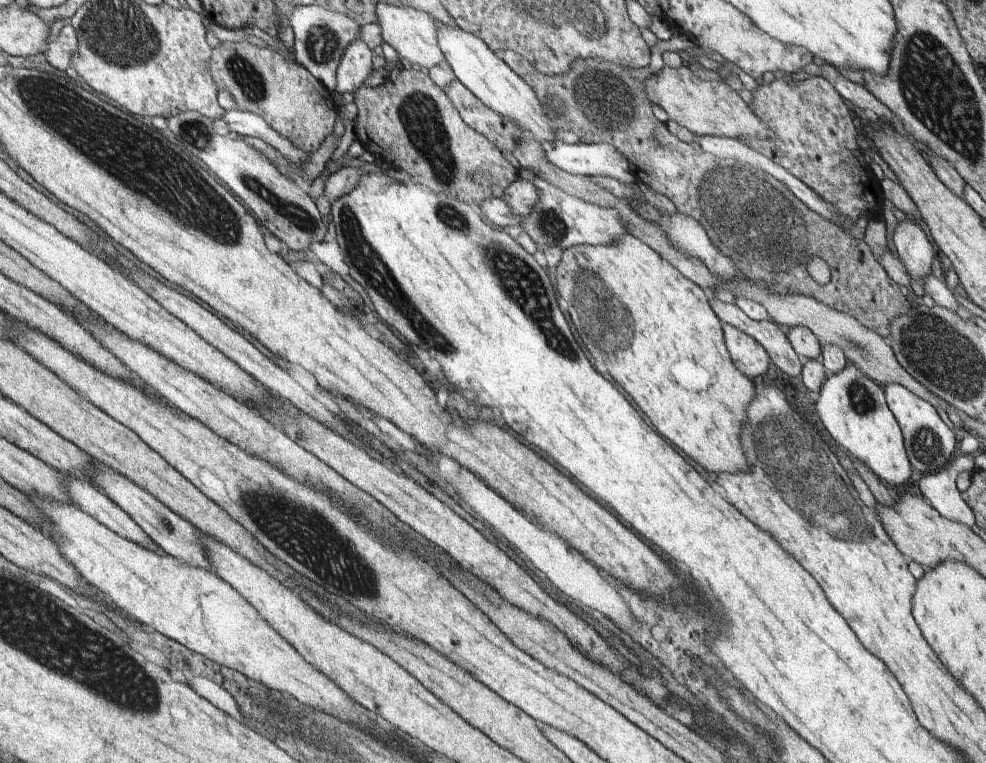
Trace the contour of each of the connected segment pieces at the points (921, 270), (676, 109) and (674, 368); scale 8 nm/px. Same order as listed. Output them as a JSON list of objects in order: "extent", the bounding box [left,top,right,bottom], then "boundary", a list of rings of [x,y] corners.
[{"extent":[893,216,936,300],"boundary":[[[910,216],[898,223],[893,233],[893,240],[896,254],[912,277],[909,288],[917,300],[925,293],[923,278],[932,274],[931,266],[936,255],[934,244],[928,240],[925,230],[920,227],[917,220]]]},{"extent":[644,65,775,139],"boundary":[[[664,65],[663,69],[658,72],[658,74],[654,74],[654,76],[650,76],[644,80],[645,88],[647,89],[647,97],[651,100],[652,104],[658,104],[661,106],[668,114],[669,118],[675,120],[678,124],[682,124],[683,127],[686,127],[689,131],[692,131],[694,134],[697,135],[718,135],[721,137],[732,137],[733,139],[738,139],[739,137],[745,137],[746,139],[752,139],[754,136],[757,139],[771,139],[775,136],[775,132],[763,121],[760,120],[759,116],[756,116],[755,111],[746,104],[746,102],[740,97],[736,91],[730,87],[725,82],[722,81],[708,81],[708,80],[701,80],[698,76],[694,76],[690,69],[685,65],[680,68],[670,68],[668,65]]]},{"extent":[556,234,758,473],"boundary":[[[630,234],[614,240],[612,245],[564,249],[556,272],[560,300],[572,312],[576,332],[586,341],[594,362],[624,388],[658,431],[707,472],[748,473],[751,464],[744,456],[740,435],[742,424],[749,419],[746,410],[750,410],[748,406],[754,402],[754,396],[758,398],[758,393],[754,382],[739,371],[724,344],[723,326],[710,307],[712,291],[704,292],[655,249]]]}]

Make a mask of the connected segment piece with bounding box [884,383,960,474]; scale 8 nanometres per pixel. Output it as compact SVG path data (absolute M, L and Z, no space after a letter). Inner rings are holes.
M890 383L885 386L884 392L887 405L900 425L910 464L923 474L944 468L955 455L954 450L958 444L956 440L960 433L953 431L942 421L935 406L910 392L905 386Z

